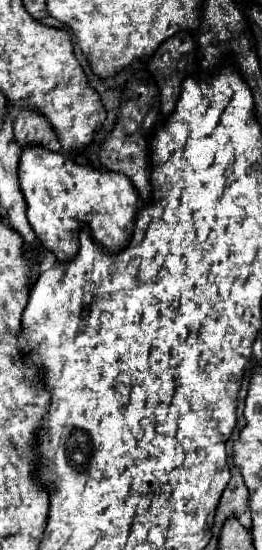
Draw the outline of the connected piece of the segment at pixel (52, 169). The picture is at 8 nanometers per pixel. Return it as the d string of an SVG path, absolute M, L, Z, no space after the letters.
M34 144L22 148L18 178L28 204L28 222L36 232L38 242L54 252L58 260L76 256L80 224L88 224L94 240L110 252L118 252L130 240L138 210L138 194L124 174L96 170L88 164L78 164L68 154L50 152L40 144Z

